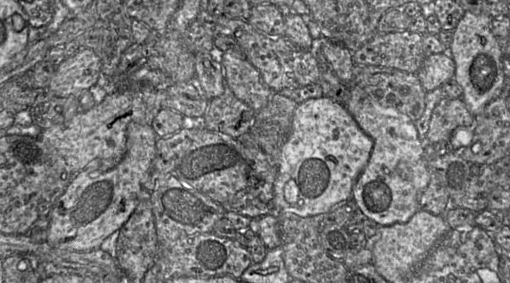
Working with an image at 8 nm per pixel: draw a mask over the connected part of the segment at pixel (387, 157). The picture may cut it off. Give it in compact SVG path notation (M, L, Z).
M349 98L344 105L374 142L368 164L353 187L352 200L366 218L380 226L406 223L419 210L419 197L430 181L424 143L414 122L396 109L367 98Z

